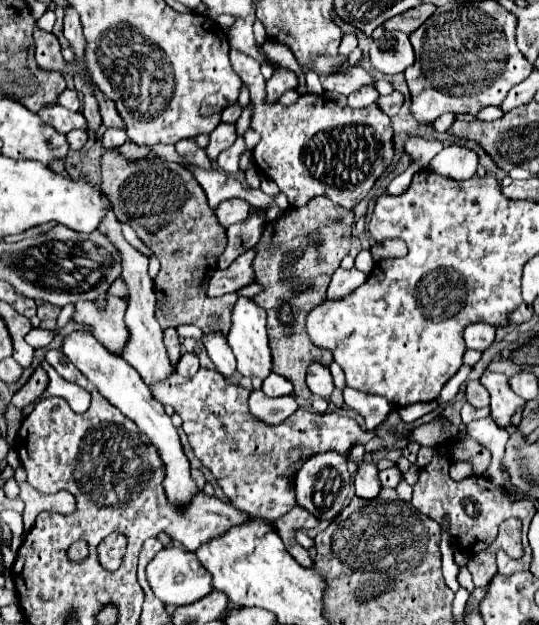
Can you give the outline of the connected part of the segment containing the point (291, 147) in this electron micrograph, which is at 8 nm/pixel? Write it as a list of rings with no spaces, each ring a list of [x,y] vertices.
[[[230,48],[230,62],[234,72],[242,78],[244,86],[250,92],[252,102],[252,122],[250,128],[260,134],[260,142],[252,152],[256,168],[270,180],[274,180],[288,196],[288,202],[292,208],[306,206],[316,196],[328,196],[334,204],[352,210],[358,202],[362,202],[374,182],[386,172],[386,168],[392,164],[394,158],[394,130],[390,126],[390,118],[372,104],[370,108],[354,110],[354,108],[340,108],[336,102],[328,100],[326,96],[316,94],[302,94],[294,104],[282,106],[278,102],[266,104],[266,80],[260,72],[260,62],[238,52],[236,48]]]

